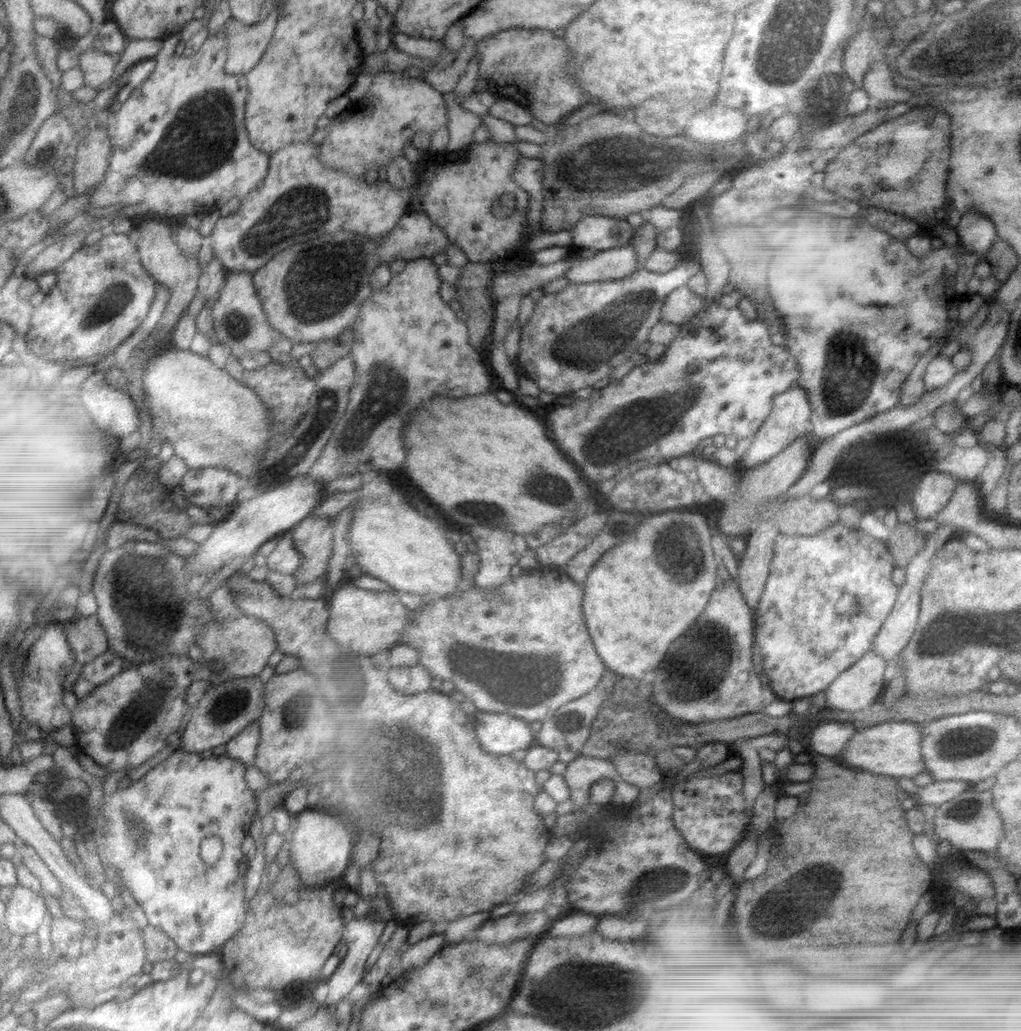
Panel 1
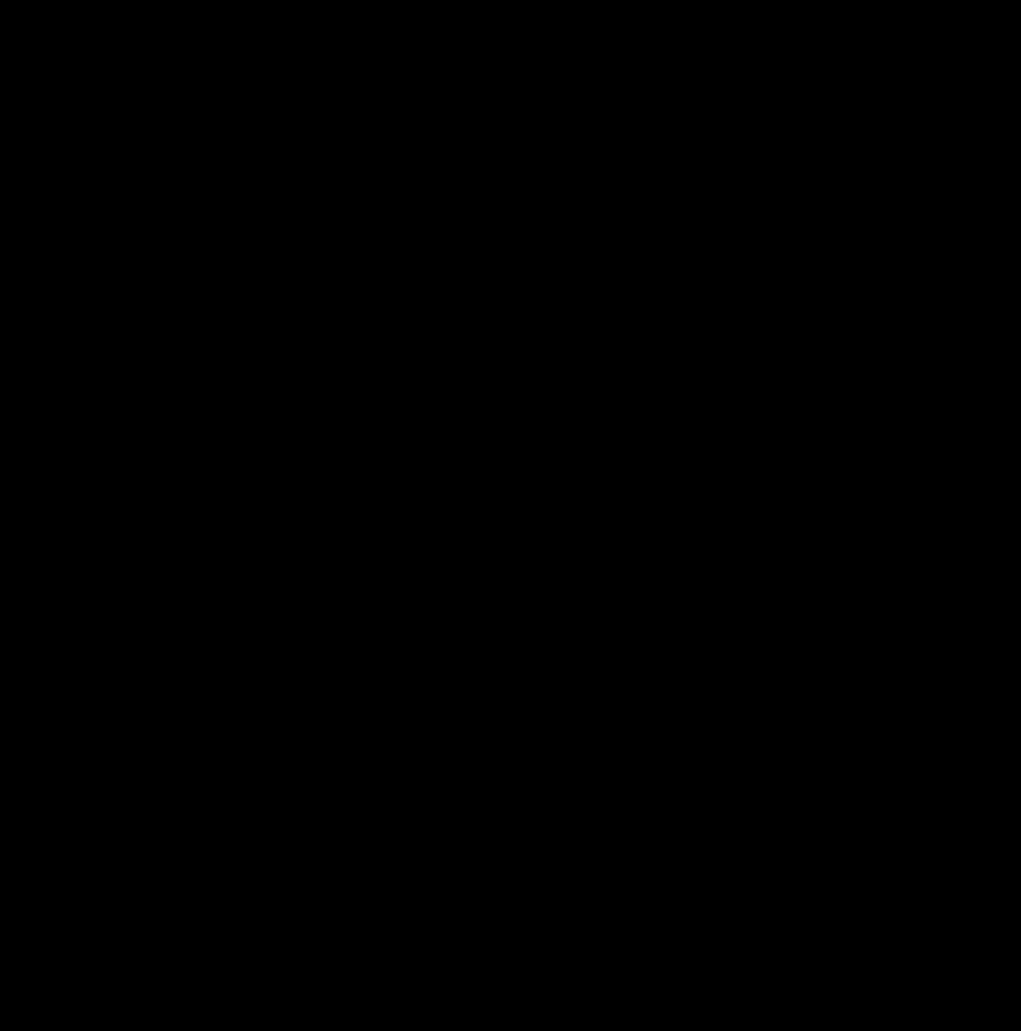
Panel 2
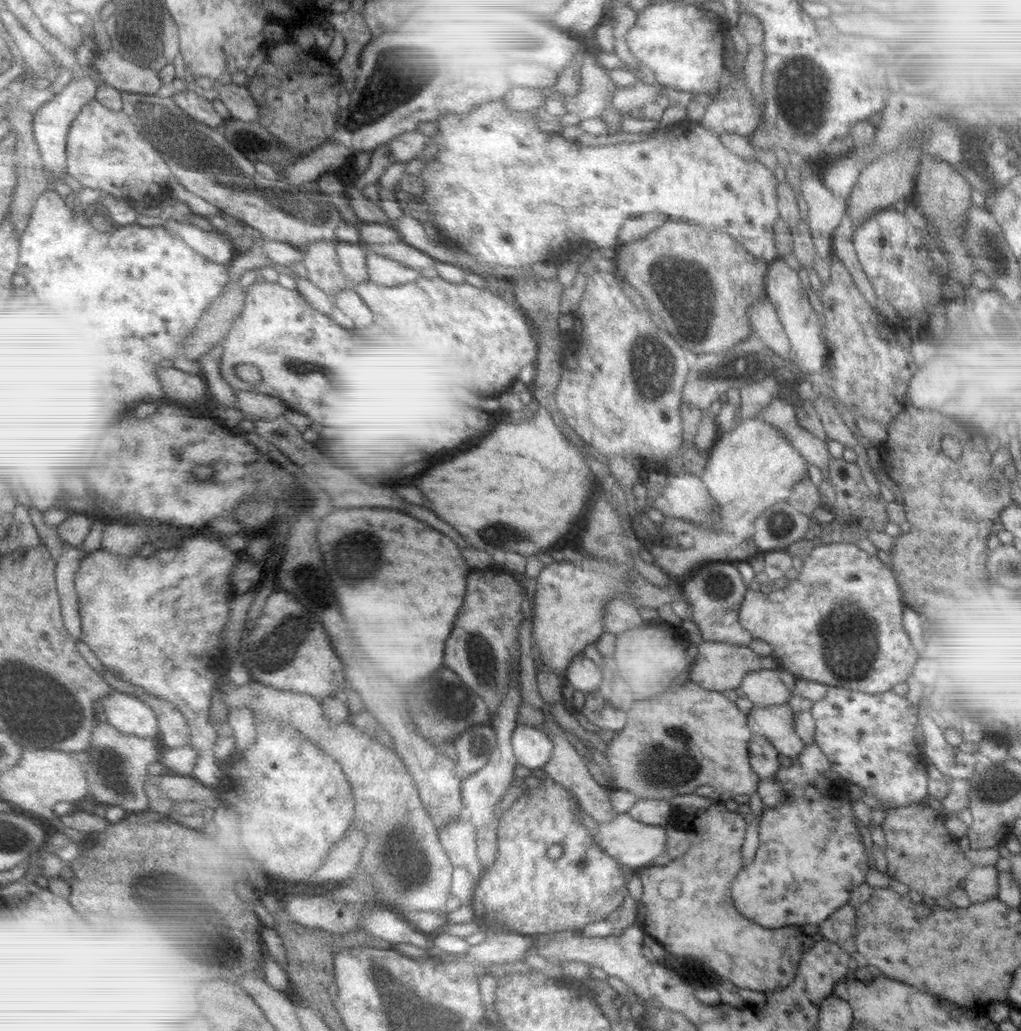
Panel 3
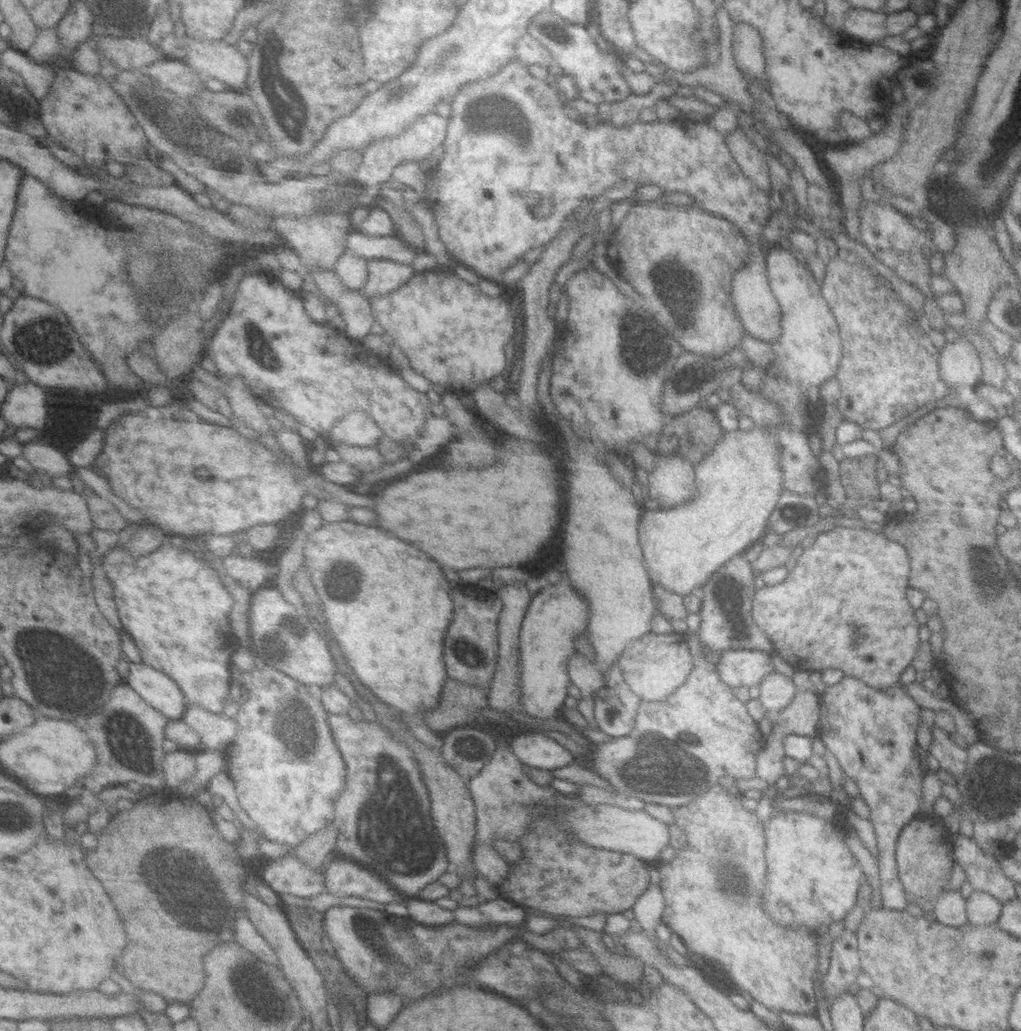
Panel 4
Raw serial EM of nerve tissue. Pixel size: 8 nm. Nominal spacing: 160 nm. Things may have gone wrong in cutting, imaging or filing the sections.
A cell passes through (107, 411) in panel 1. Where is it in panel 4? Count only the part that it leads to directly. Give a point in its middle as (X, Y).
(960, 367)

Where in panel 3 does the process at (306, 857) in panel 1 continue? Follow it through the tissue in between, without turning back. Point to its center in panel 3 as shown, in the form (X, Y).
(627, 840)

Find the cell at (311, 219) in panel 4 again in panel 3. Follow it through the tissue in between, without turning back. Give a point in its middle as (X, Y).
(321, 260)

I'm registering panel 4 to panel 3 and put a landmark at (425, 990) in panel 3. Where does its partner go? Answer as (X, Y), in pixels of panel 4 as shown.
(421, 955)

